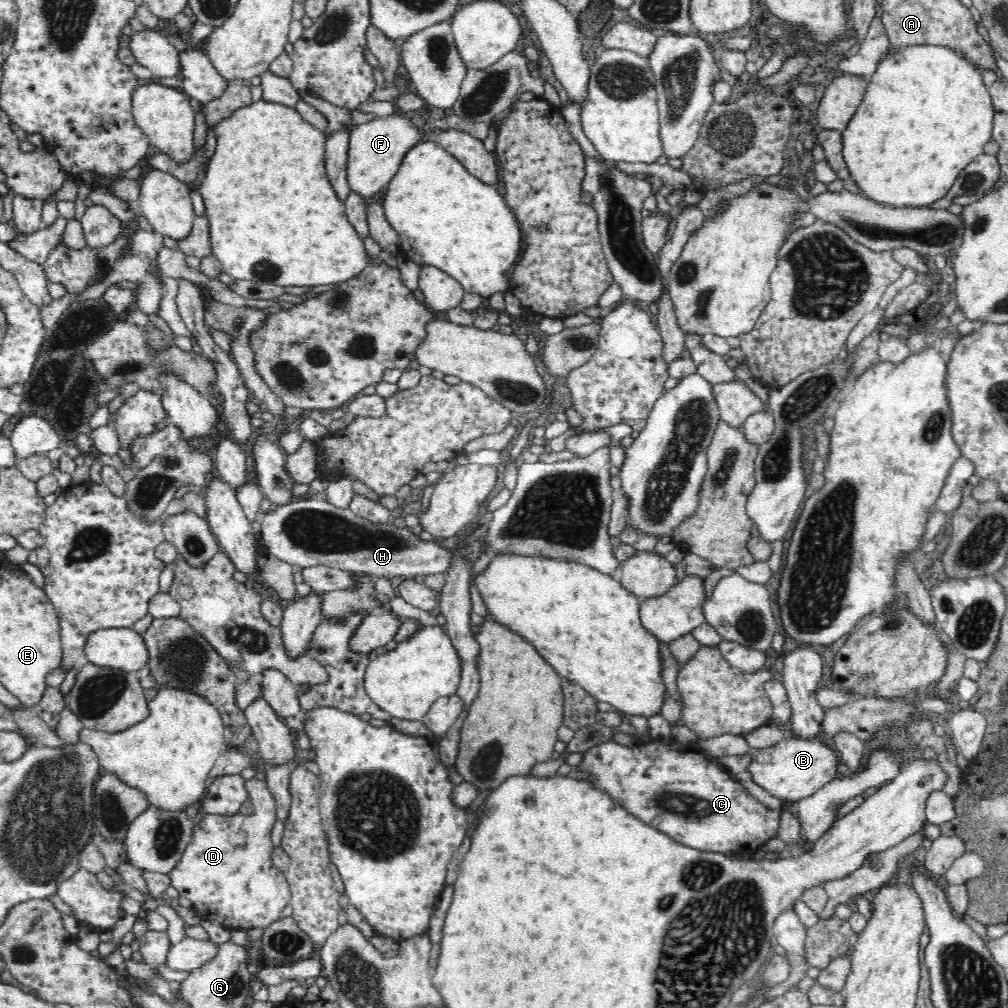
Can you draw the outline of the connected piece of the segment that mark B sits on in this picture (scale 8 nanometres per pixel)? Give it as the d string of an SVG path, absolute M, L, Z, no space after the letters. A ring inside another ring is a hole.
M787 736L768 748L754 749L749 771L754 782L768 790L772 796L783 800L799 801L812 796L824 785L844 775L839 753L832 747L829 737L798 738Z

